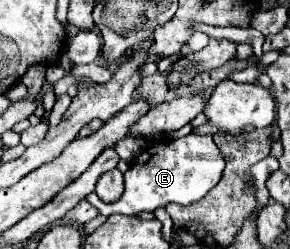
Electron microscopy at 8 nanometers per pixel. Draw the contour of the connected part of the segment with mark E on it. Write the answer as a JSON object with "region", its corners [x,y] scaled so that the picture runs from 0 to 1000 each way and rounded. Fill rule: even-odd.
{"region":[[[652,538],[638,554],[548,570],[514,610],[486,618],[472,651],[459,651],[431,691],[431,771],[403,811],[362,819],[328,775],[307,779],[300,803],[362,867],[528,851],[534,835],[555,835],[583,811],[652,827],[686,811],[755,731],[769,675],[776,643],[755,594],[734,578],[734,546]]]}

